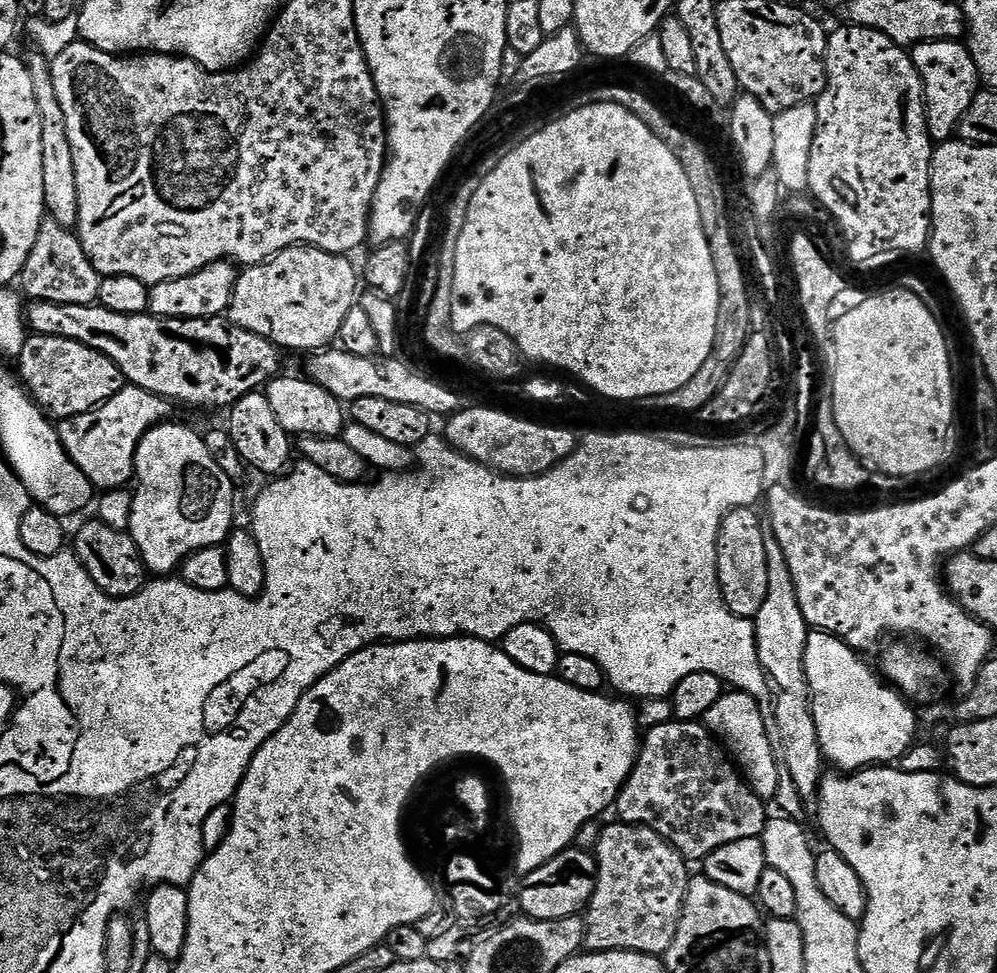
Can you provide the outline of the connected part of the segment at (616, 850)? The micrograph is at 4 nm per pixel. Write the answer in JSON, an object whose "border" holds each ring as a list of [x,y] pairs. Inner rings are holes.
{"border":[[[615,822],[608,824],[600,832],[600,837],[596,840],[594,855],[596,857],[596,889],[592,895],[592,900],[588,903],[586,915],[583,917],[584,922],[584,948],[589,952],[644,952],[648,956],[663,957],[670,950],[674,942],[674,934],[678,934],[678,922],[684,909],[684,899],[688,893],[688,881],[690,879],[689,861],[676,849],[670,841],[662,838],[654,830],[650,830],[641,824],[625,824]]]}

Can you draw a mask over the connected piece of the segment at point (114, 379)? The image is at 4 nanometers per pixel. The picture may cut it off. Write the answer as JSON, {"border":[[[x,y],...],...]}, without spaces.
{"border":[[[29,335],[20,351],[18,363],[24,387],[45,413],[53,417],[81,416],[99,404],[105,404],[126,384],[120,367],[109,356],[70,338]]]}

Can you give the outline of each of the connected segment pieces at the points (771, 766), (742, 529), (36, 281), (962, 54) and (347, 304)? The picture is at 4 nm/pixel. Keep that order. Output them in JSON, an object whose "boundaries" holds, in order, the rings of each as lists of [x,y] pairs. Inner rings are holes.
{"boundaries":[[[[728,690],[718,702],[714,702],[714,706],[710,706],[710,710],[706,710],[702,723],[726,749],[754,794],[758,794],[762,801],[771,802],[780,792],[782,764],[769,721],[768,724],[764,721],[764,712],[760,708],[763,708],[761,701],[754,699],[749,692]]],[[[755,507],[730,510],[718,530],[716,543],[716,573],[722,598],[735,616],[747,620],[752,620],[758,610],[762,610],[762,602],[766,602],[766,590],[770,587],[766,570],[766,528],[760,525],[762,516],[756,511]]],[[[45,219],[40,226],[32,253],[28,255],[28,261],[24,264],[23,295],[32,302],[45,300],[59,304],[94,304],[100,298],[101,279],[101,274],[86,254],[79,235],[56,220]]],[[[928,40],[911,49],[912,65],[918,70],[924,87],[924,107],[928,109],[928,134],[933,141],[943,142],[957,135],[970,102],[981,91],[980,75],[967,43],[958,40]]],[[[297,246],[263,264],[245,267],[237,275],[227,319],[271,340],[281,350],[327,349],[339,337],[342,321],[358,300],[358,268],[350,261],[348,256],[335,256],[320,248]]]]}

